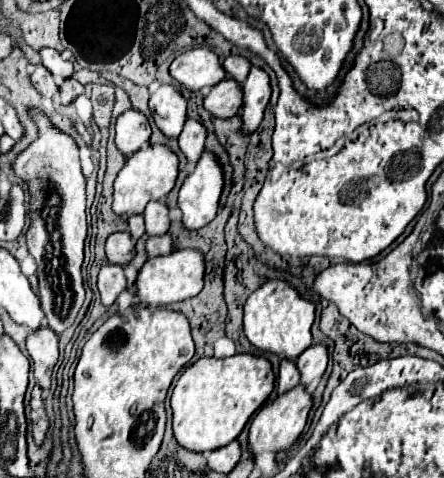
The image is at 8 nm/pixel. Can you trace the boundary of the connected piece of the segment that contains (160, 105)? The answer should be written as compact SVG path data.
M161 84L159 90L155 94L151 94L149 110L151 110L155 124L161 128L161 132L165 136L177 138L181 134L183 124L185 124L187 102L185 102L183 94L179 92L179 88Z

